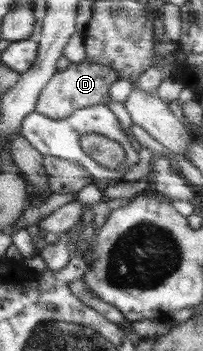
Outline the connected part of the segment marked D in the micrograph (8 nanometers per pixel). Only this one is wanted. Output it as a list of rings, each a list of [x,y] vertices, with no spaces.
[[[85,60],[83,63],[71,63],[67,69],[56,72],[44,86],[36,103],[35,110],[50,118],[68,117],[74,110],[82,107],[107,104],[110,99],[110,85],[120,79],[118,70]]]

